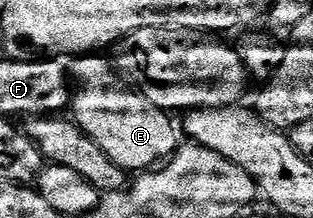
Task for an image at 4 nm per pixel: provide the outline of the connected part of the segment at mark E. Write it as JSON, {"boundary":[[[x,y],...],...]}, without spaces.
{"boundary":[[[83,54],[73,64],[72,76],[77,84],[72,96],[72,119],[116,166],[137,174],[161,165],[174,155],[180,143],[180,132],[166,117],[169,116],[167,109],[157,108],[141,92],[127,86],[115,65],[111,61],[109,64],[102,54]]]}

